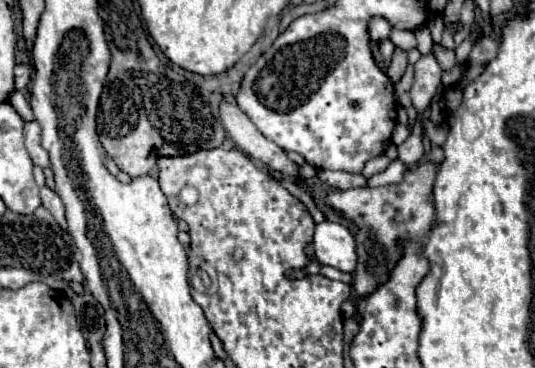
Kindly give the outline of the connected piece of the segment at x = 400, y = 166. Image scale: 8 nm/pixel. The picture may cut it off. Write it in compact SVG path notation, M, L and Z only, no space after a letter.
M400 160L392 161L384 172L367 180L368 186L379 187L390 184L398 184L403 179L405 169L406 166Z

